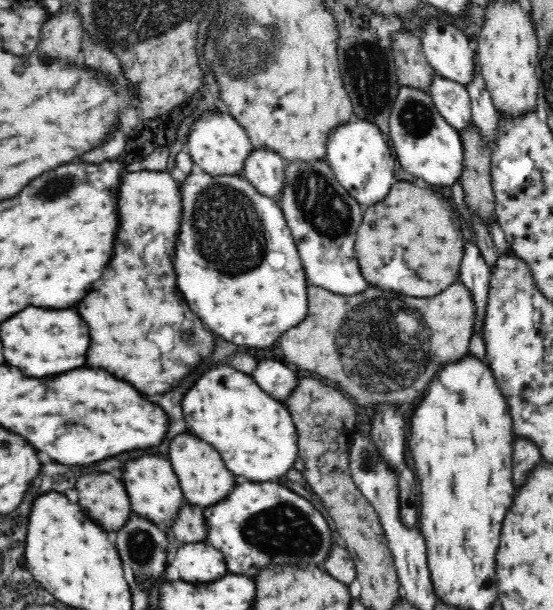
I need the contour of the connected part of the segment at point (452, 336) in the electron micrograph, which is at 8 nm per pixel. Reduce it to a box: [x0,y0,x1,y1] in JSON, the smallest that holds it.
[279,280,474,407]

